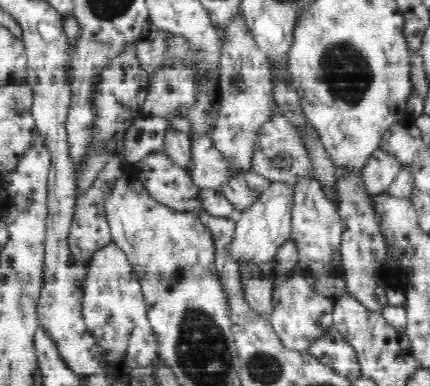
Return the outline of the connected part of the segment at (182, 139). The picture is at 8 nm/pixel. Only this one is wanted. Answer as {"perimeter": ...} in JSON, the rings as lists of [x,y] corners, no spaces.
{"perimeter":[[[170,127],[170,130],[166,133],[163,151],[172,165],[180,168],[188,178],[195,177],[194,150],[192,150],[192,142],[189,141],[187,133],[176,131]]]}

